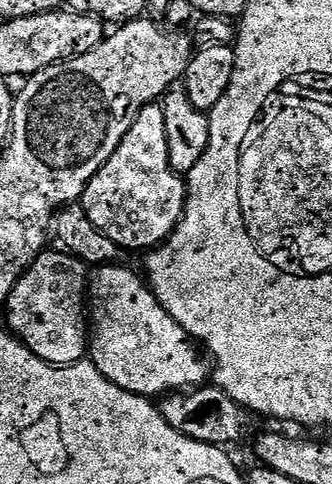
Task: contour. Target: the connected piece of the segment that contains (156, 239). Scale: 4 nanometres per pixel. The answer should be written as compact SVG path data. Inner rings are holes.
M152 103L140 110L133 119L133 125L129 127L125 139L121 139L117 151L113 151L110 159L93 175L93 179L87 182L81 198L89 223L93 223L93 227L97 227L101 235L113 239L113 243L120 245L124 251L131 249L150 251L155 246L163 244L183 217L185 181L180 174L171 169L167 159L165 119L162 104Z

